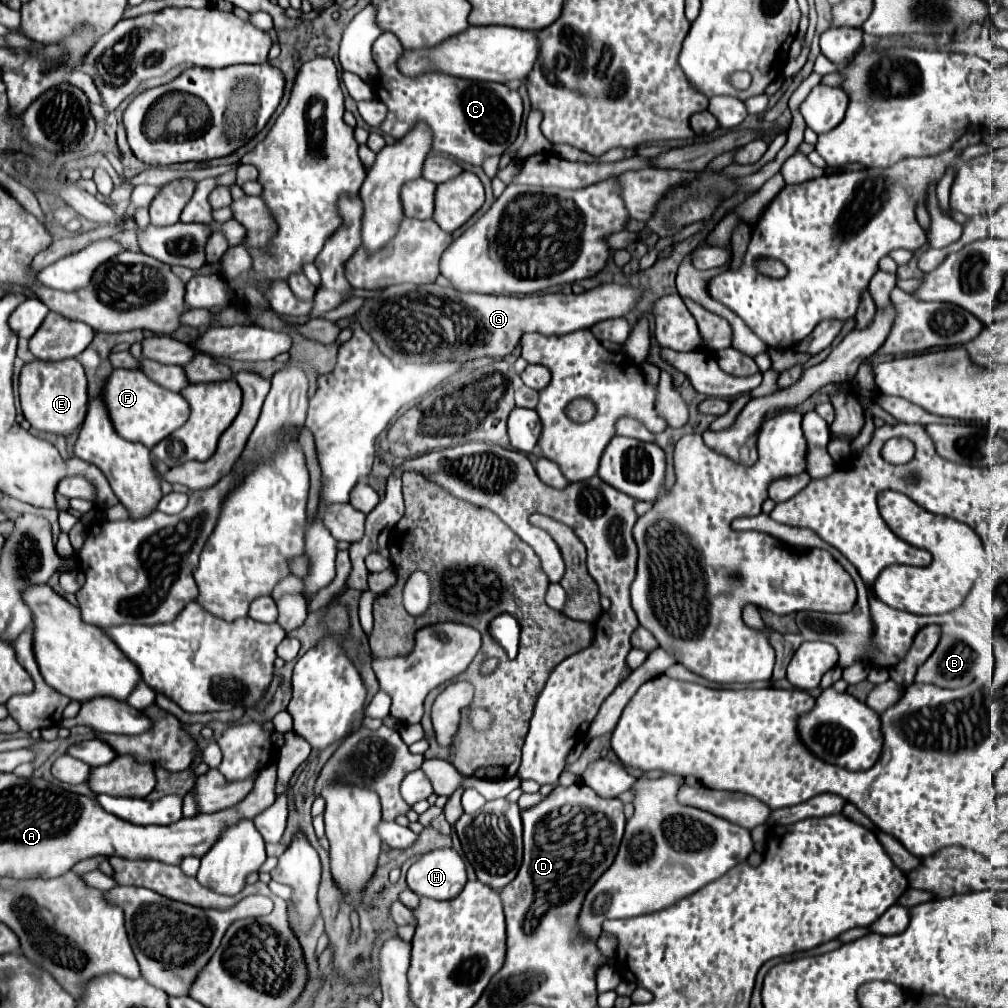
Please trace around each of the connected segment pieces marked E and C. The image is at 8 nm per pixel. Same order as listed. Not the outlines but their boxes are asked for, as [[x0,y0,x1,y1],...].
[[19,358,87,436],[373,32,523,166]]

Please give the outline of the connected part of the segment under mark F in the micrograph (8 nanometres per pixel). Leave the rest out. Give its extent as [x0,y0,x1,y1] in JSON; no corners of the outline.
[101,370,189,448]

